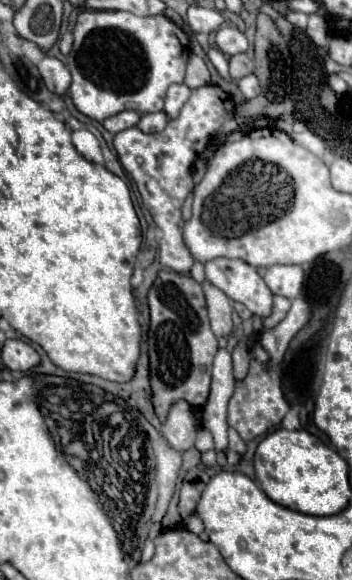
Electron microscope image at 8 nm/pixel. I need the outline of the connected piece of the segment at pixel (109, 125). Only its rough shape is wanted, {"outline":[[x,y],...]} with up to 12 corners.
{"outline":[[122,111],[104,119],[106,131],[112,135],[134,127],[140,115]]}

